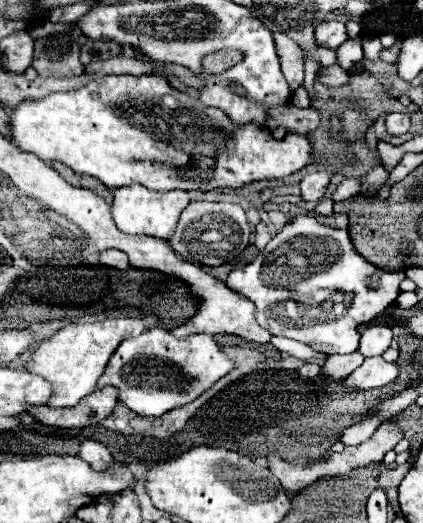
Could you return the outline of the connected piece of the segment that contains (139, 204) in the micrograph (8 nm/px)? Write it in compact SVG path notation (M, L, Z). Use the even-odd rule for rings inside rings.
M130 184L130 186L116 188L112 196L114 196L112 218L120 232L146 234L146 236L156 236L162 240L168 240L174 234L182 208L186 208L190 202L190 194L184 190L172 190L172 192L162 194L162 192L152 192L142 184Z

